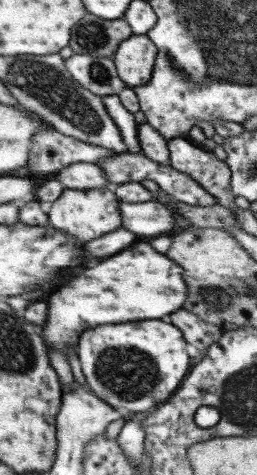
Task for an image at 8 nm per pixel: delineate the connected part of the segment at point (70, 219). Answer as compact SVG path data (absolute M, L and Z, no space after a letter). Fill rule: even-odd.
M95 188L93 191L63 189L61 195L51 203L51 209L47 213L49 225L63 229L63 233L71 235L75 241L91 241L122 225L118 202L118 197L107 188Z

